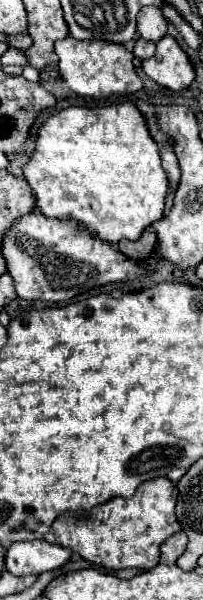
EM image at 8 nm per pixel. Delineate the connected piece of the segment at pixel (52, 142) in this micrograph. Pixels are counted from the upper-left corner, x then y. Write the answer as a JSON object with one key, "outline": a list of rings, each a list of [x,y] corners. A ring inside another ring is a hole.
{"outline":[[[118,103],[96,109],[68,107],[50,115],[38,131],[36,149],[24,167],[24,175],[34,189],[38,209],[46,213],[46,217],[74,217],[110,243],[140,237],[148,225],[162,217],[168,193],[168,175],[160,163],[158,145],[148,131],[144,115],[134,103]]]}

